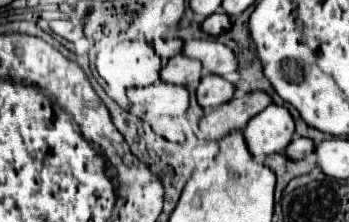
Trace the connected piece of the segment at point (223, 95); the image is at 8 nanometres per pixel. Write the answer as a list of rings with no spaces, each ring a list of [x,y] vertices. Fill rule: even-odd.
[[[208,74],[200,80],[200,86],[196,90],[196,100],[204,110],[210,110],[214,106],[220,106],[222,102],[228,102],[232,94],[234,94],[234,86],[228,80]]]

